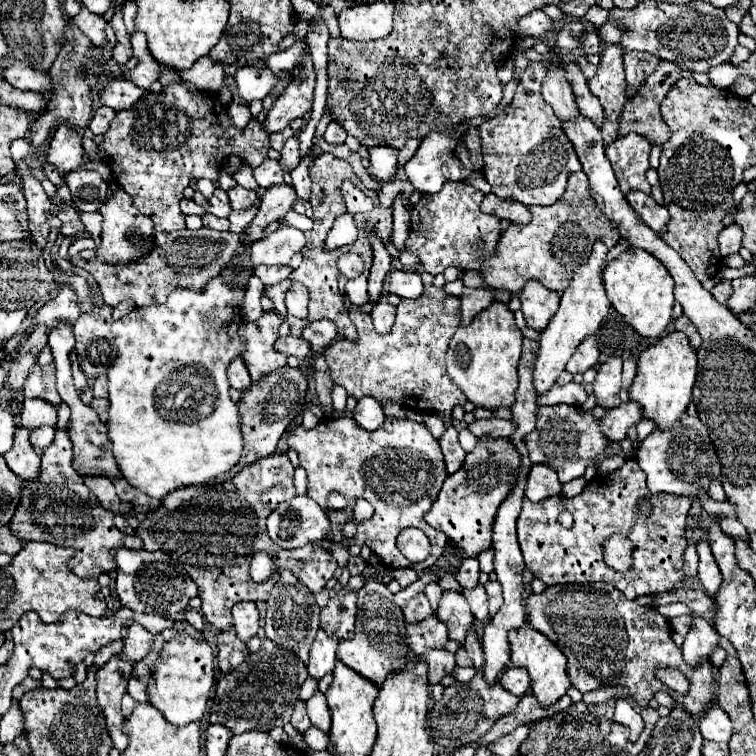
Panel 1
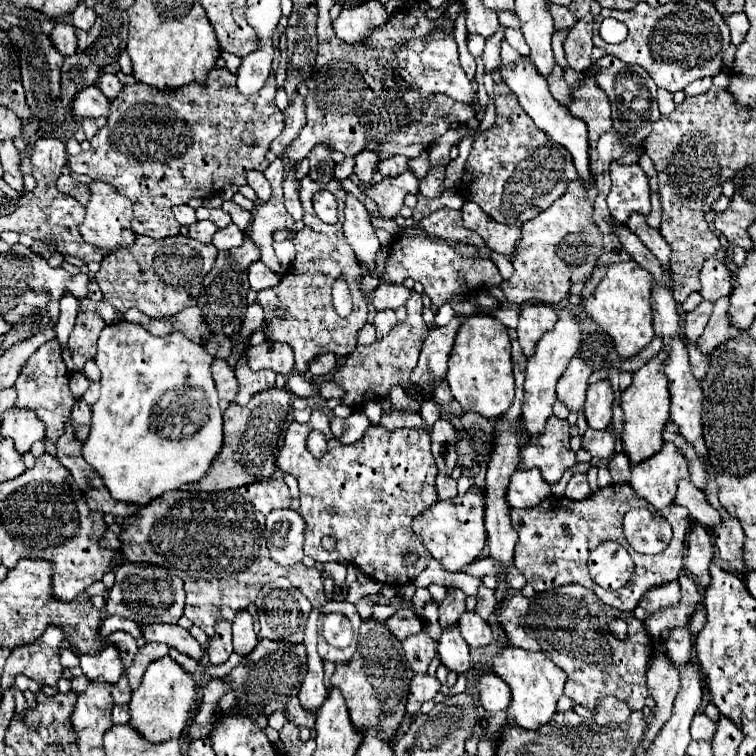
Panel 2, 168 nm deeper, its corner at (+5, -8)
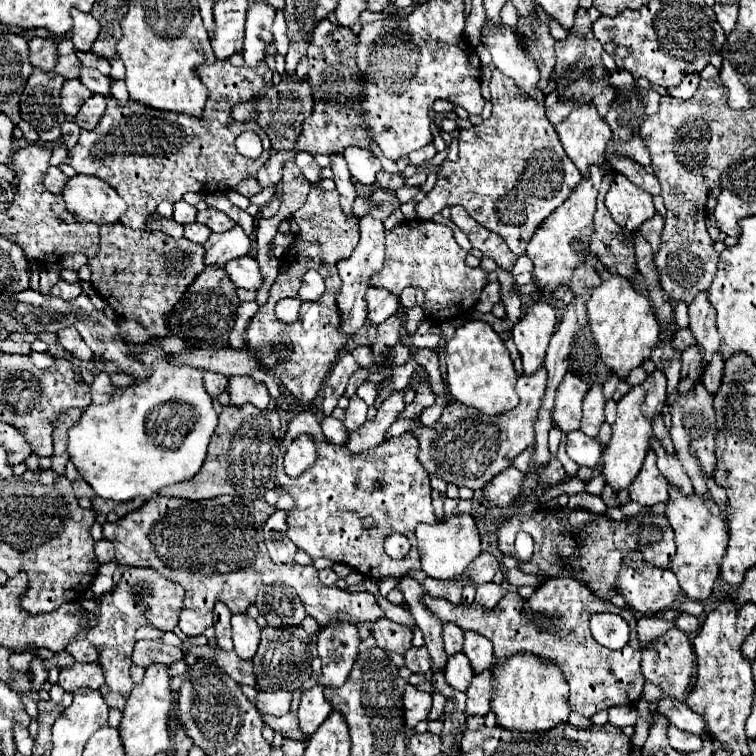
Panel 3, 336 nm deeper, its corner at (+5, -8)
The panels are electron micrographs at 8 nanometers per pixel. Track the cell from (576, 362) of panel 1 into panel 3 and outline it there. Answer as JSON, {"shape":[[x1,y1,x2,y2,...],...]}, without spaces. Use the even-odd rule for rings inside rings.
{"shape":[[567,374,555,390,553,424,561,432,577,430,581,424,581,402,589,386,575,374]]}

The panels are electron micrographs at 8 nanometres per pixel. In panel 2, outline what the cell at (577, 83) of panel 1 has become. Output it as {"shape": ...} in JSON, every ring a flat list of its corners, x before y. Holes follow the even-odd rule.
{"shape":[[555,64,555,70,551,74,551,78,547,78,549,82,549,90,551,94,563,104,563,106,571,106,571,88,567,86,565,78,563,78,563,68,559,64]]}

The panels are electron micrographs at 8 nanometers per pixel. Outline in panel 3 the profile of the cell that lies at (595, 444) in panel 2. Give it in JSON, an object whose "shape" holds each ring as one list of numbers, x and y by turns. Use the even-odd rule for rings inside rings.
{"shape":[[573,430,567,434,565,448,571,460,575,460,579,466,589,466,589,468,597,468,603,452,601,444,595,438,585,436,581,430]]}

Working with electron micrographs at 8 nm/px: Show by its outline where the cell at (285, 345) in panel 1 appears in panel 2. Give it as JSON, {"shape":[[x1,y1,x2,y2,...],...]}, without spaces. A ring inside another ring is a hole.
{"shape":[[263,342,263,344,251,346,247,360,249,360,251,370,271,368,271,370,281,372,285,376,289,376,293,372,293,366,295,366,291,346,281,344,281,342]]}

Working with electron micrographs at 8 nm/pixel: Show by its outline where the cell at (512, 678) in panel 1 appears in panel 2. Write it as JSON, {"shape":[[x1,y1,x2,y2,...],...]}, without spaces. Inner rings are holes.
{"shape":[[483,672,477,682,477,698,487,712,499,712,507,710,507,704,511,702,511,692,499,676]]}

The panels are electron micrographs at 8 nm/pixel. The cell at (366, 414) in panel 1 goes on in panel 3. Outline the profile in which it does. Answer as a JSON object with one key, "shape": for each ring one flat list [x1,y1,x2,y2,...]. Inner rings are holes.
{"shape":[[333,416,323,418,321,428,323,428,325,440,327,440,327,442,331,442,331,444,345,444,345,442,347,442,347,438,349,438,349,432,345,430,343,422,335,420]]}

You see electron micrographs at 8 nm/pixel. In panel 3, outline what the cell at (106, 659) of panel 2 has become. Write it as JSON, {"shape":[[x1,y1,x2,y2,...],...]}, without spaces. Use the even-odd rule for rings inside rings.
{"shape":[[77,662,73,668,61,670,57,684,71,694,77,690,99,690,103,684,103,672,95,662]]}

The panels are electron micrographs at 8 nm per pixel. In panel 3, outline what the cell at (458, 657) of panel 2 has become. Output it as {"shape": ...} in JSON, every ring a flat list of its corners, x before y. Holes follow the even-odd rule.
{"shape":[[463,652,449,658,445,680,449,686,453,686,459,692,465,692,469,688,469,684,473,680,473,668,471,668,471,664]]}

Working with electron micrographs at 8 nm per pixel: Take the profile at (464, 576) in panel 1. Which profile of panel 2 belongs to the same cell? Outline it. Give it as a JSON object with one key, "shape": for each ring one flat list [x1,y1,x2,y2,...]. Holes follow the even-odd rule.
{"shape":[[451,588,447,598,439,604,439,624,441,628,447,628,447,626,453,626,457,624,459,616,465,612,465,592,459,590,459,588]]}

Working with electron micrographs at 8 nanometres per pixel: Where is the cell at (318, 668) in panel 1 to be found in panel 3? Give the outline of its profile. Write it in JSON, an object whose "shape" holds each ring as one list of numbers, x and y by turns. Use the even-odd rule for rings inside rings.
{"shape":[[313,686,311,690,303,692,301,696,301,706,297,710,299,716,299,728,305,738,309,738,333,712,331,704,323,696,323,686]]}

